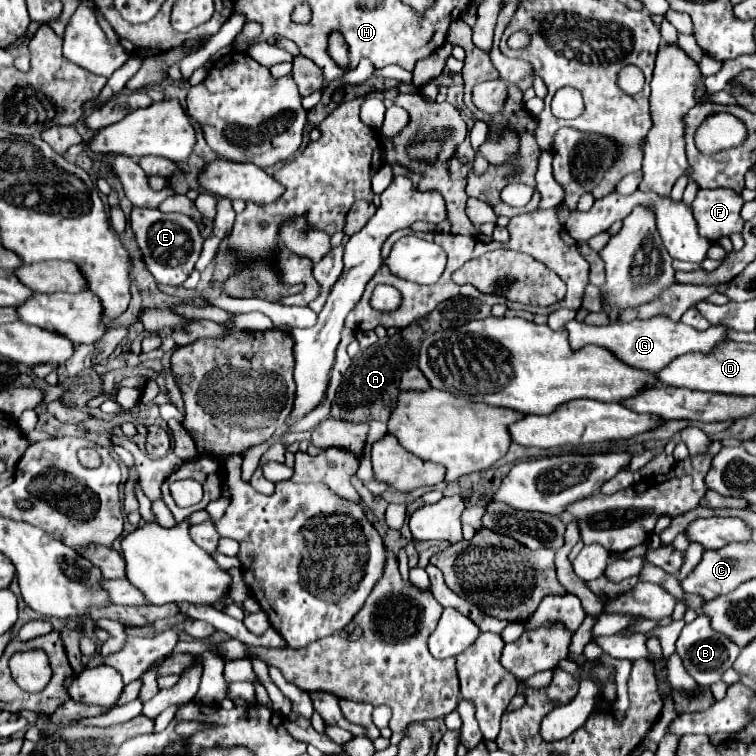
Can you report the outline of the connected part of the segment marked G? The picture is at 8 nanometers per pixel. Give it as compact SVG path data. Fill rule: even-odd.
M654 316L650 320L634 322L614 322L608 326L588 326L584 322L572 320L566 324L566 330L570 332L570 346L574 350L582 348L584 344L604 346L616 356L620 356L622 362L632 364L634 368L644 368L648 372L660 372L660 368L666 368L676 356L682 356L686 352L708 354L728 340L726 326L710 326L708 330L696 330L682 322L672 322L666 316Z

